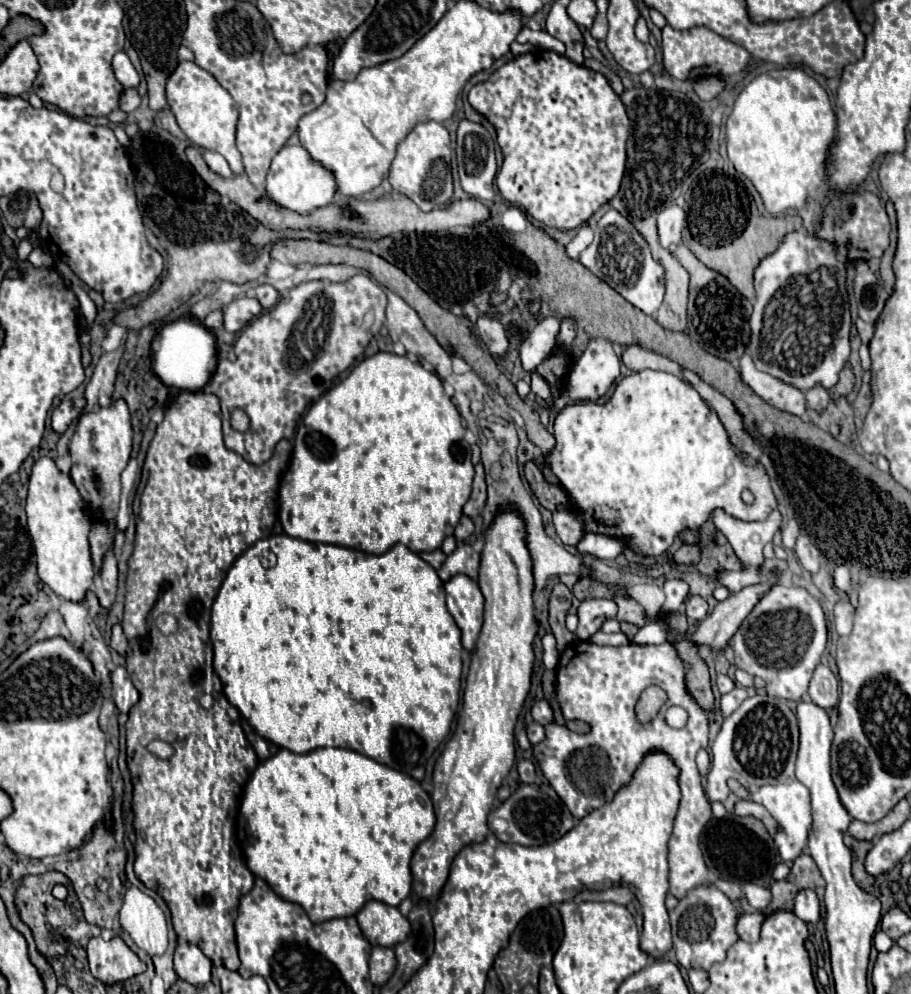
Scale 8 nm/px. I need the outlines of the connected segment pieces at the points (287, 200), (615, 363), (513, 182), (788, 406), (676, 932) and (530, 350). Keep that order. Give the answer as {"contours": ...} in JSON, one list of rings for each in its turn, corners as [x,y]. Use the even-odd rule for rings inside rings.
{"contours":[[[[300,144],[284,146],[272,158],[264,186],[264,198],[268,198],[272,204],[284,206],[298,214],[310,214],[312,210],[330,204],[334,192],[336,192],[336,182],[332,180],[332,174],[326,168],[320,168],[320,164],[312,164],[312,160],[308,160],[308,152],[304,152]]],[[[592,338],[576,368],[568,370],[568,394],[572,402],[588,402],[604,396],[620,376],[620,358],[608,340]]],[[[542,50],[542,52],[530,52],[530,54],[522,54],[522,56],[516,56],[514,60],[506,62],[504,66],[500,66],[486,82],[480,82],[476,84],[470,94],[468,94],[468,100],[470,104],[480,112],[484,114],[492,126],[496,128],[496,134],[498,134],[498,144],[502,148],[502,154],[504,154],[504,162],[502,162],[502,168],[496,176],[496,186],[498,186],[498,192],[500,196],[510,202],[512,206],[520,208],[526,216],[550,226],[550,228],[558,228],[558,230],[572,230],[572,228],[578,228],[582,226],[584,222],[588,222],[588,218],[602,206],[606,204],[618,190],[620,190],[620,182],[622,182],[622,176],[624,176],[624,170],[626,170],[626,140],[628,140],[628,134],[630,134],[630,120],[626,116],[626,108],[622,104],[622,100],[616,96],[616,92],[610,88],[610,82],[606,80],[606,76],[602,76],[600,72],[592,72],[584,66],[578,66],[574,62],[570,62],[566,56],[560,56],[556,52],[550,52],[550,50]]],[[[744,354],[740,358],[740,376],[768,404],[772,404],[778,410],[784,410],[788,414],[800,416],[800,418],[806,416],[804,394],[798,388],[774,378],[772,374],[760,372],[748,354]]],[[[714,882],[700,884],[678,902],[674,910],[670,910],[670,924],[672,924],[672,938],[674,938],[674,952],[680,966],[688,968],[702,968],[710,970],[712,964],[722,962],[726,950],[740,938],[736,932],[738,910],[730,902],[730,898],[716,888]]],[[[542,314],[536,328],[528,334],[526,340],[522,340],[522,344],[518,348],[522,368],[526,372],[532,372],[536,366],[540,366],[546,358],[550,358],[556,352],[558,332],[560,332],[558,316]]]]}

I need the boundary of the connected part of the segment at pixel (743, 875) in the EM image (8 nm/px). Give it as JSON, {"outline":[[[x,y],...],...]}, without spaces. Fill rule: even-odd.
{"outline":[[[734,814],[722,820],[712,818],[700,838],[700,848],[708,868],[716,870],[720,878],[730,882],[754,882],[758,886],[770,888],[776,866],[776,844],[760,820],[752,816],[740,818]]]}

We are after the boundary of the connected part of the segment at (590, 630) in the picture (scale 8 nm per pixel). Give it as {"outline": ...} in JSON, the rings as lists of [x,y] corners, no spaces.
{"outline":[[[606,598],[584,600],[584,602],[580,602],[576,614],[578,614],[578,620],[580,620],[576,636],[580,640],[588,640],[594,632],[598,632],[602,628],[602,624],[606,620],[616,616],[616,602],[606,600]]]}

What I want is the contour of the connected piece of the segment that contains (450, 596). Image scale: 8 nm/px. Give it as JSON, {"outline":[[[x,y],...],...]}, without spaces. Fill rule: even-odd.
{"outline":[[[454,576],[444,584],[446,588],[446,604],[448,612],[456,620],[462,632],[464,650],[472,650],[474,642],[482,628],[482,612],[484,612],[484,596],[476,582],[468,576]]]}

